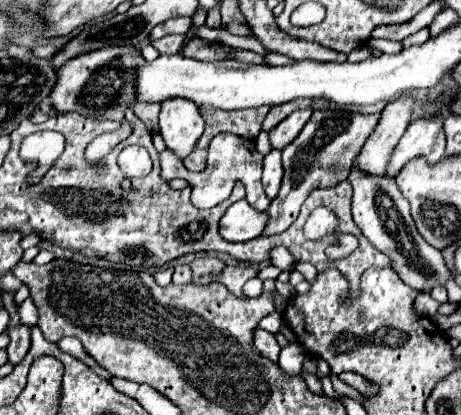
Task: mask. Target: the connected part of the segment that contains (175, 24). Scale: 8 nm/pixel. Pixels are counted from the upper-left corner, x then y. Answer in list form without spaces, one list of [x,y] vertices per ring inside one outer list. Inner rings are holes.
[[[182,16],[168,20],[166,23],[160,23],[153,28],[149,36],[150,43],[167,35],[184,35],[190,30],[190,28],[192,28],[192,19],[189,17]]]

